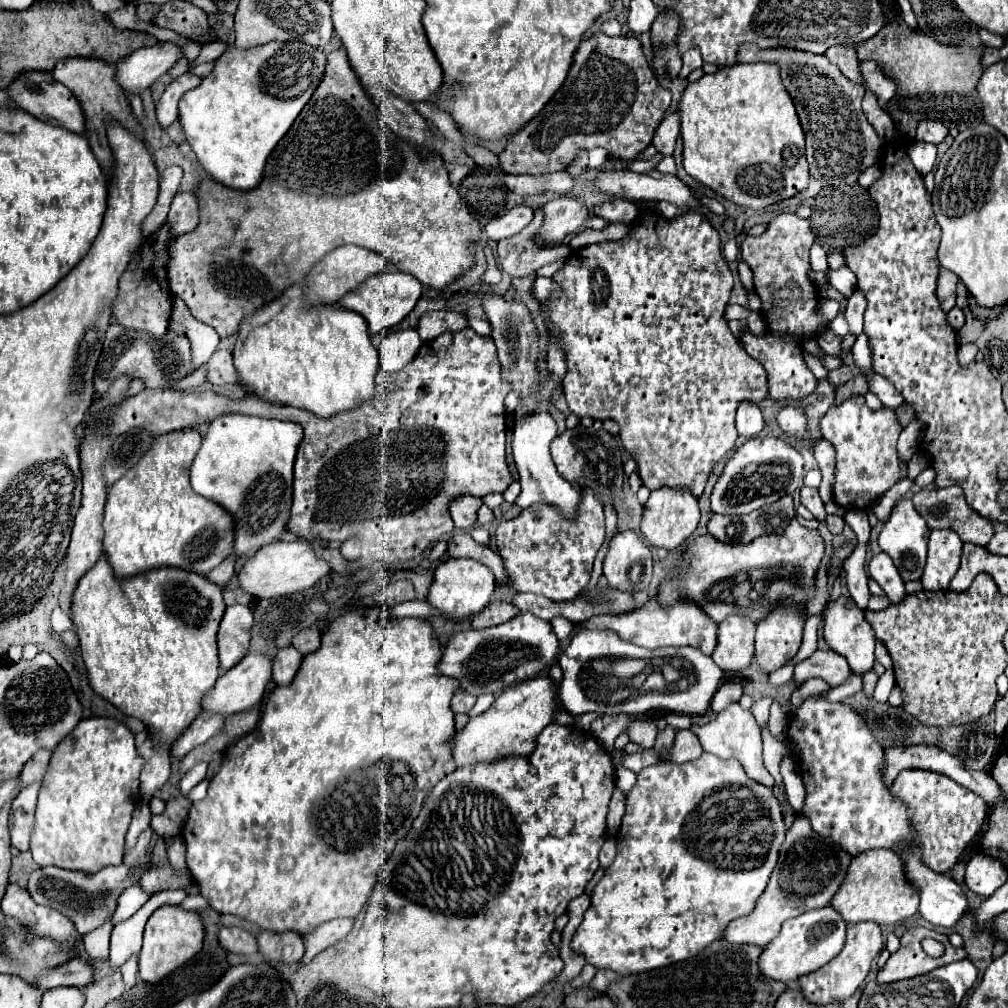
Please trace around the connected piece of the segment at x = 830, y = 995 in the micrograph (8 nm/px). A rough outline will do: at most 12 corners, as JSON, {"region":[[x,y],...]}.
{"region":[[878,923],[848,925],[842,951],[800,977],[812,1003],[842,1003],[884,949]]}

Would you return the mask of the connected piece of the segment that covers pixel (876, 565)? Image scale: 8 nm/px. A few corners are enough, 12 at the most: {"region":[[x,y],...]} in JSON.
{"region":[[886,553],[870,559],[868,575],[896,605],[906,597],[904,581]]}

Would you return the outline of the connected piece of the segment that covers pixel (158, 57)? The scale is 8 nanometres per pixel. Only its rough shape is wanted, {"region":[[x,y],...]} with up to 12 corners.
{"region":[[158,41],[116,65],[118,83],[140,93],[182,57],[174,41]]}

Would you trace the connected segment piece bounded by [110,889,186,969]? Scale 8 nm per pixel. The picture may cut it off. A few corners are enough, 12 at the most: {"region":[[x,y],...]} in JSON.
{"region":[[182,889],[154,893],[112,929],[110,965],[118,969],[142,949],[148,917],[164,903],[180,905]]}

